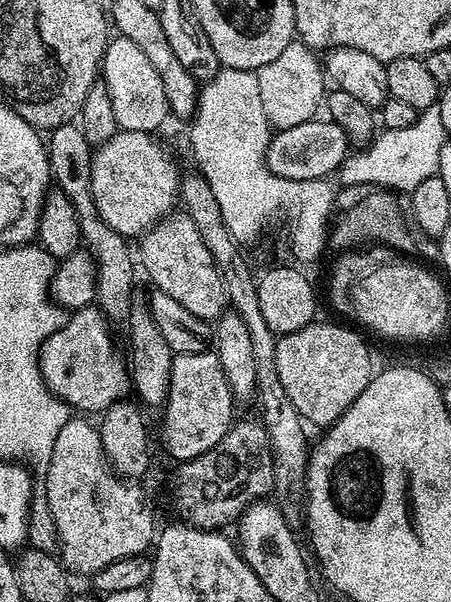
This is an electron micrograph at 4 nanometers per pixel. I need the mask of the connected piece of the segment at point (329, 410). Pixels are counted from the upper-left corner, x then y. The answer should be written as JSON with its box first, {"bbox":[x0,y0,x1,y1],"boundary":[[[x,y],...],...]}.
{"bbox":[275,321,374,429],"boundary":[[[313,321],[294,333],[279,336],[275,364],[286,397],[300,418],[319,429],[327,429],[340,420],[350,405],[354,405],[372,379],[374,368],[372,355],[358,332],[336,323],[320,322]]]}

